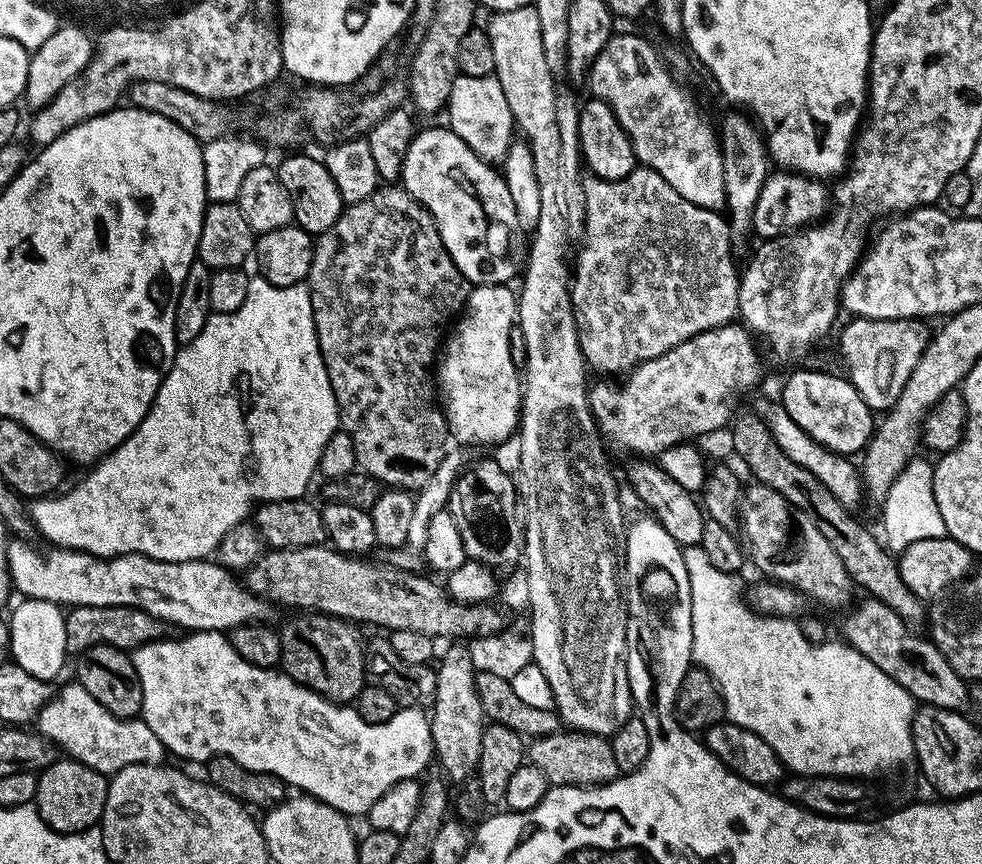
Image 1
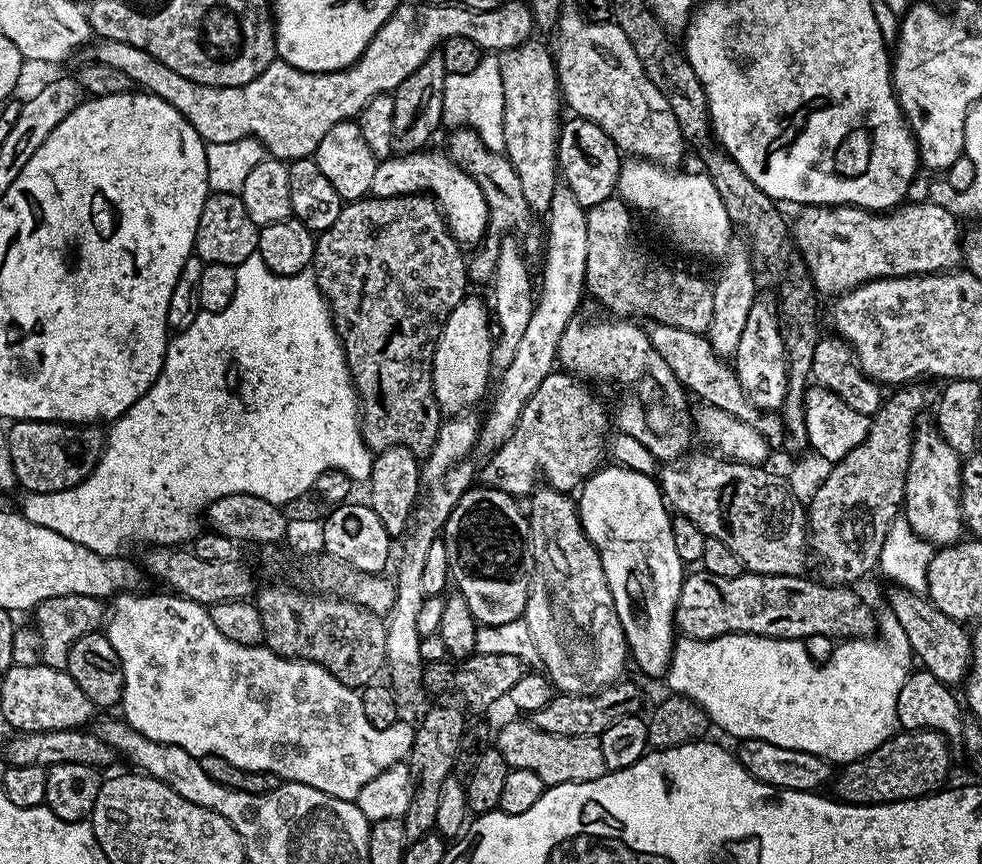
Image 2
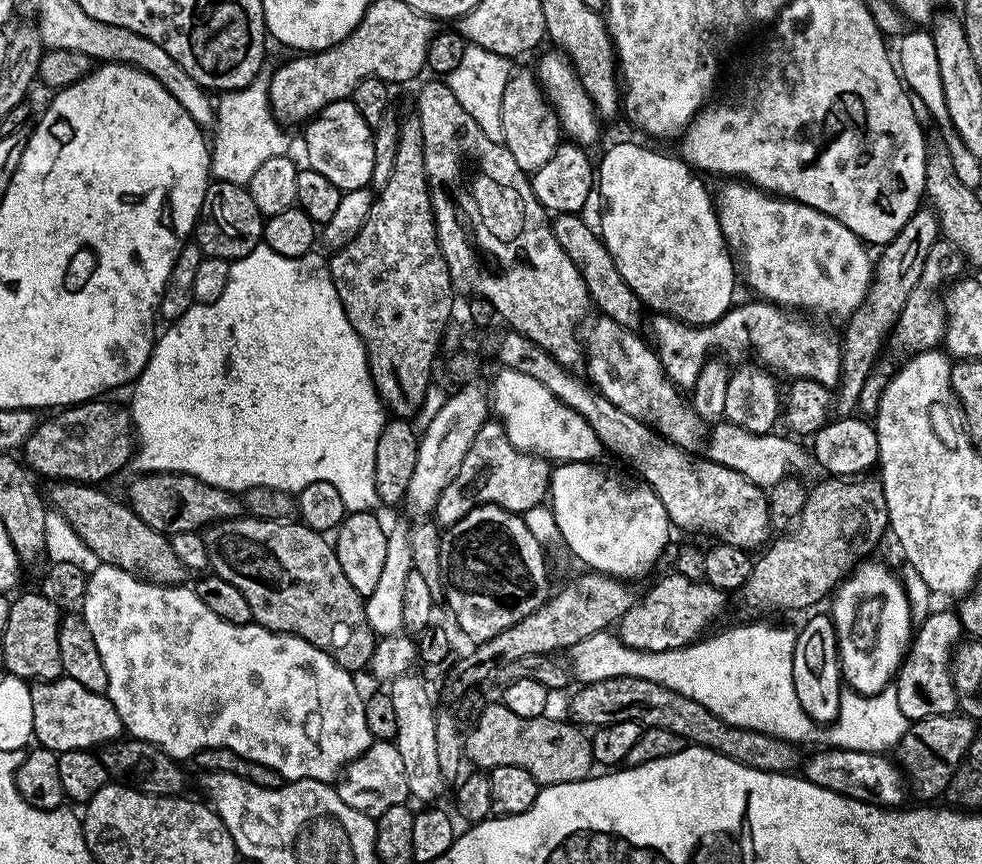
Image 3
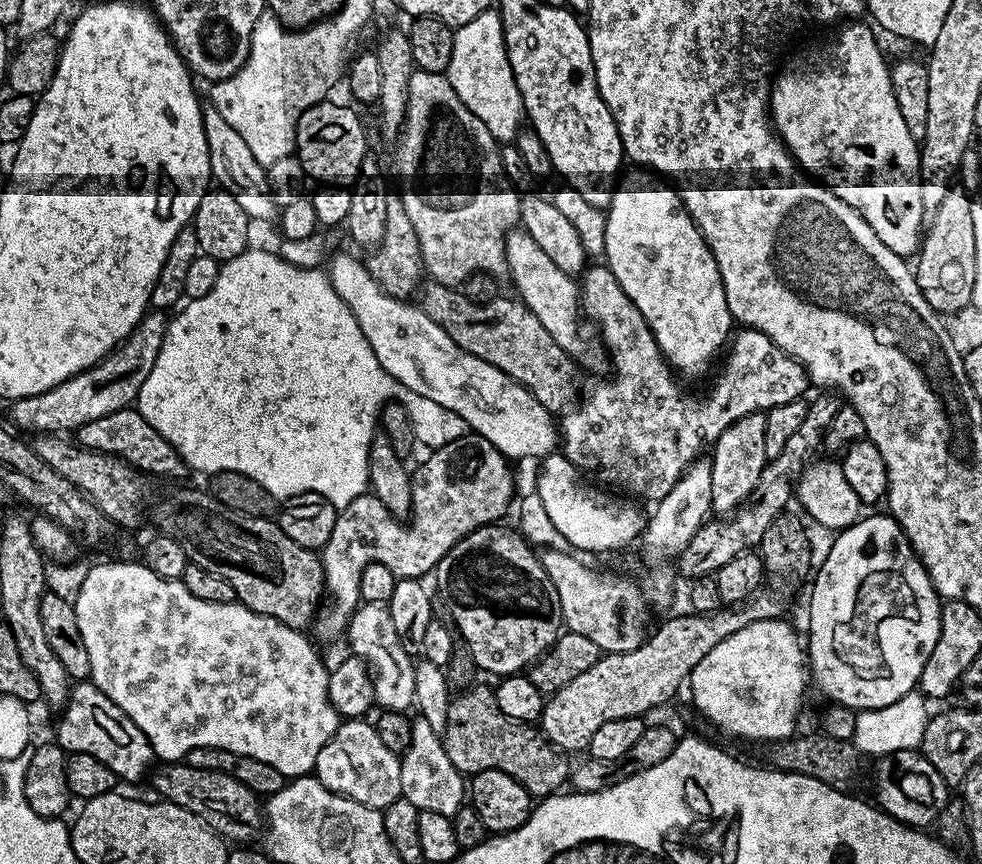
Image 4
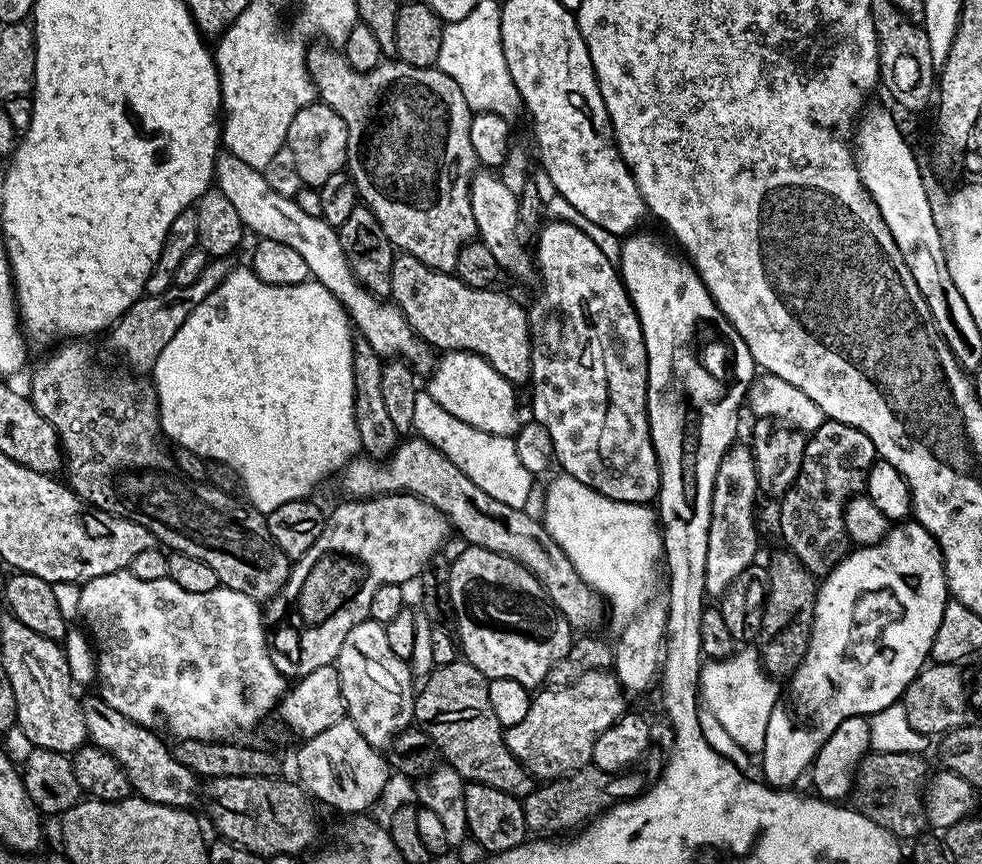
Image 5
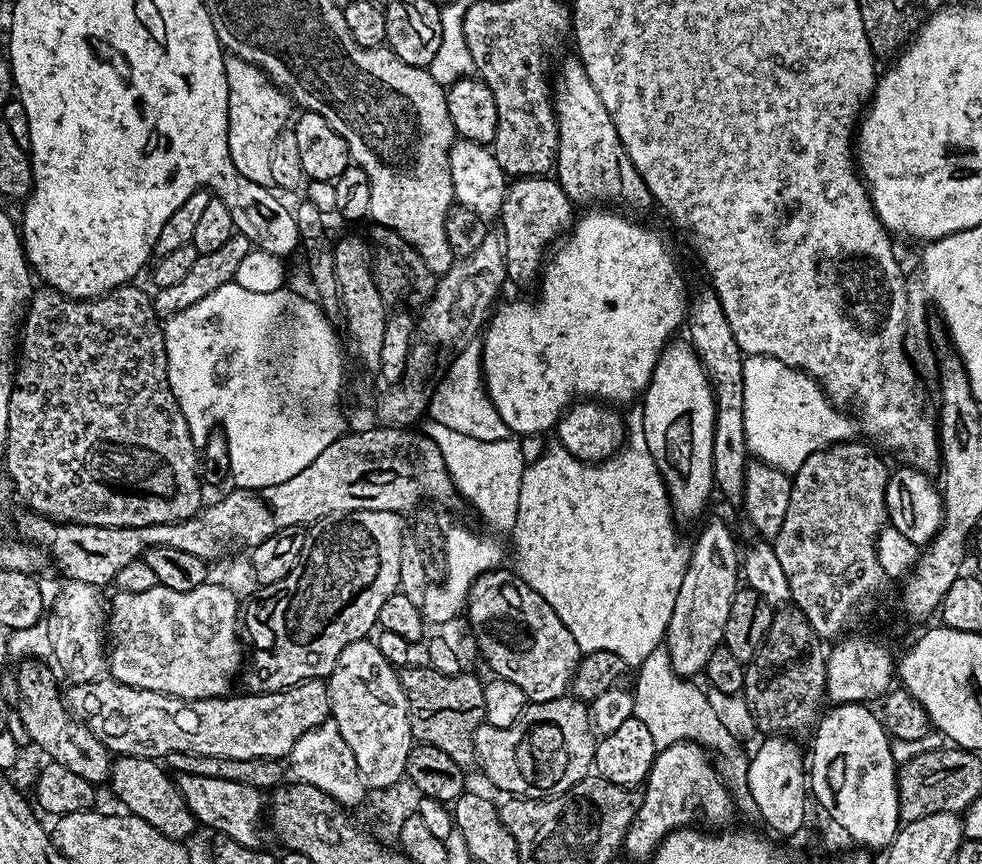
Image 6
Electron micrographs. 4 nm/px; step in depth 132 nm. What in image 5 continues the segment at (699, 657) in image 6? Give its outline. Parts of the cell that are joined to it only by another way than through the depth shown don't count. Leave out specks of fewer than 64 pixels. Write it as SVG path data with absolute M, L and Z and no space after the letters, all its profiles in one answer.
M744 444L733 445L727 454L722 458L718 466L718 474L714 478L714 490L712 491L712 501L710 502L710 546L706 546L706 576L705 593L709 597L719 598L724 595L730 582L742 572L750 567L757 559L756 557L756 522L753 513L756 510L756 496L758 489L756 486L756 467L752 456L751 447Z

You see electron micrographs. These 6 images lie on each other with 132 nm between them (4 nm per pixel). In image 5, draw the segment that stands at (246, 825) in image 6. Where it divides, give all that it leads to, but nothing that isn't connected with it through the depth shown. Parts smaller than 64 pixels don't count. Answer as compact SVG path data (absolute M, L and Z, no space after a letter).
M92 694L92 697L82 704L84 710L84 721L88 731L88 740L97 748L106 750L122 766L122 770L128 775L132 784L132 792L162 806L171 808L193 807L192 803L202 796L201 777L195 776L178 758L174 758L171 747L163 744L158 737L152 733L151 727L138 724L126 718L126 714L118 714L114 706L110 706L99 695Z

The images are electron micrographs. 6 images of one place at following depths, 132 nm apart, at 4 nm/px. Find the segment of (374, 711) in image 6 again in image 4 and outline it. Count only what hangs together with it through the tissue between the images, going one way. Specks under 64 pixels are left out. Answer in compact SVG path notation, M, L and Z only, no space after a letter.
M364 602L357 608L352 619L348 621L348 630L346 641L353 653L359 656L365 664L370 666L370 671L374 677L372 685L376 691L376 704L381 709L389 712L402 712L413 707L416 699L416 683L414 674L416 673L416 664L413 657L406 650L402 650L402 642L398 642L398 633L394 631L394 621L390 619L390 610L387 603L384 602Z

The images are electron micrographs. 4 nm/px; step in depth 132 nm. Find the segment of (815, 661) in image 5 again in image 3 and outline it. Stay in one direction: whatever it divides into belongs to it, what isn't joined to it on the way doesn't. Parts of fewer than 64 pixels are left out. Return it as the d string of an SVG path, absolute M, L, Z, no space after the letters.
M864 562L841 580L831 597L830 615L836 627L842 680L851 691L864 696L881 692L893 683L914 635L912 608L899 575L884 564Z

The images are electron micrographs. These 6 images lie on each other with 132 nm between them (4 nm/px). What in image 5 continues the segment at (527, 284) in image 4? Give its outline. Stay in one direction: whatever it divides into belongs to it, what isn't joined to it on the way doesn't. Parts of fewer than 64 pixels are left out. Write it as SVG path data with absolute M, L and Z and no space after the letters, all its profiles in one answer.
M480 170L477 171L476 177L472 179L472 185L470 186L470 206L474 210L474 222L476 223L476 230L478 233L478 240L484 243L490 253L494 254L494 258L497 259L499 267L506 273L513 272L516 276L528 276L533 275L534 272L534 260L526 249L520 245L520 236L516 231L522 227L522 221L520 219L520 202L517 196L510 194L510 190L506 190L506 186L502 186L499 175L492 170Z

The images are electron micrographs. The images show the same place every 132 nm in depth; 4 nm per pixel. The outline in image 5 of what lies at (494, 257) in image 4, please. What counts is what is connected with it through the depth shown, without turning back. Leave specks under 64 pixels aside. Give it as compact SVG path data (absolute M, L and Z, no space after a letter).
M332 46L323 47L307 49L308 72L319 99L346 122L347 167L359 199L378 218L393 249L418 258L418 262L439 272L455 273L459 251L477 235L474 210L470 206L470 186L478 171L474 145L470 142L470 122L474 113L468 108L458 83L437 67L400 66L396 76L388 76L376 84L376 72L354 70L346 62L343 51Z

